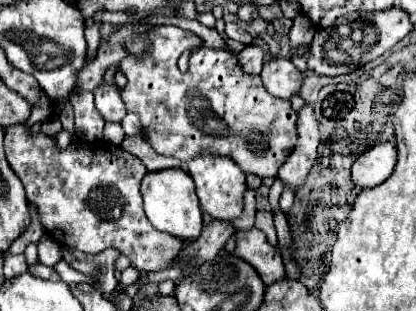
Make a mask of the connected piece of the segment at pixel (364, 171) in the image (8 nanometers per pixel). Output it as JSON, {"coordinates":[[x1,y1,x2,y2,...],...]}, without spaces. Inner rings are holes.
{"coordinates":[[392,142,376,144,372,150,360,154,352,164,352,184,360,190,382,184,394,170,396,146]]}

